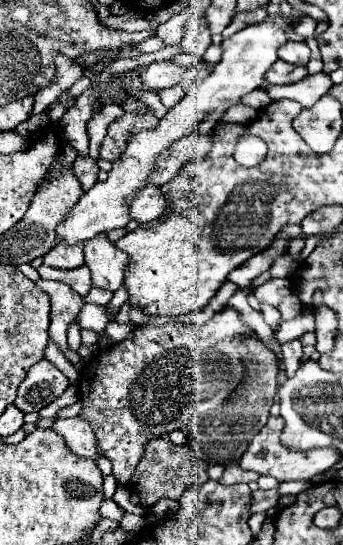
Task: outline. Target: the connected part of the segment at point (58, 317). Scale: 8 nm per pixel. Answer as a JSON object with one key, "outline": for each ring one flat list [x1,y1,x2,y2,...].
{"outline":[[39,279,35,285,51,297,51,327,49,327,49,339,55,339,55,343,61,347,61,351,69,357,73,365,81,363,83,357,67,349,65,333,67,333,69,325,75,323,79,311,83,309,85,297,77,295,69,285,57,283,57,281,43,281,43,279]]}

